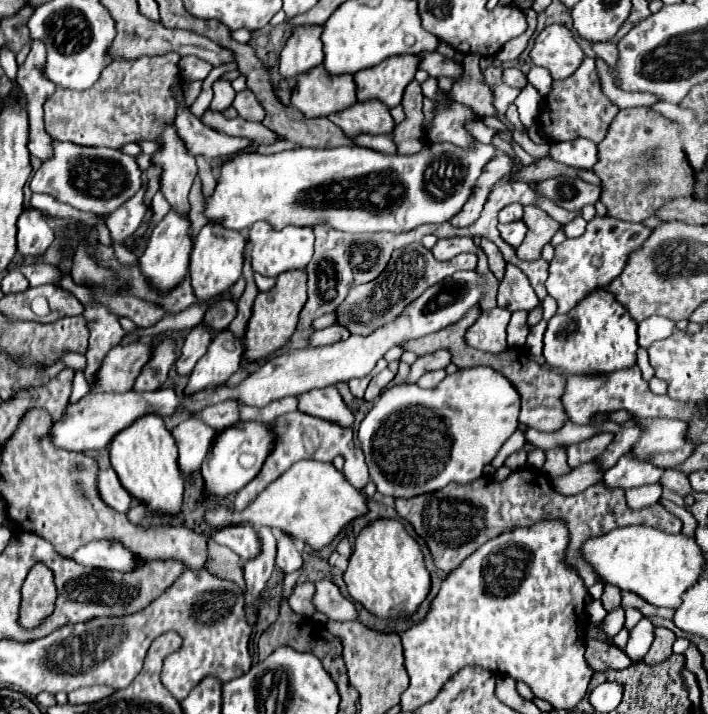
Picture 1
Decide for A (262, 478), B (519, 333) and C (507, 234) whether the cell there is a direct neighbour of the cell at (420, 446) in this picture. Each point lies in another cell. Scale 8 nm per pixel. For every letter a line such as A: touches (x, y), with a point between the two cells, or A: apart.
A: touches (365, 462)
B: apart
C: apart

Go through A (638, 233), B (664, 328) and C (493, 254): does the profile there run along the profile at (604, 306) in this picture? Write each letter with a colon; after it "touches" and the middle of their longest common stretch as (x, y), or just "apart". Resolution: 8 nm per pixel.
A: touches (581, 299)
B: touches (636, 334)
C: apart

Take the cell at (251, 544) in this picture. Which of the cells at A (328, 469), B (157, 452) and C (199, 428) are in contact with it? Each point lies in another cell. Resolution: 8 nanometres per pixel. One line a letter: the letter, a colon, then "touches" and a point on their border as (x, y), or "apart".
A: touches (236, 524)
B: apart
C: apart

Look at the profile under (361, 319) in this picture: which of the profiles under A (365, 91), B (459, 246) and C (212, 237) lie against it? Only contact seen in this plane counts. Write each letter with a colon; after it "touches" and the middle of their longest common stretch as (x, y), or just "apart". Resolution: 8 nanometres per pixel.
A: apart
B: touches (455, 256)
C: apart

